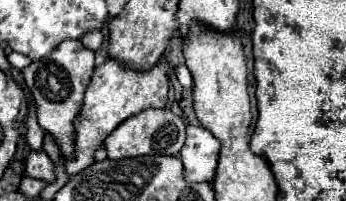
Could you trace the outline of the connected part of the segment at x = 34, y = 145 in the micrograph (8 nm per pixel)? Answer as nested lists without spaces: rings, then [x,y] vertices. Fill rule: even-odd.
[[[35,110],[29,112],[29,116],[27,116],[25,122],[27,122],[27,142],[29,142],[29,148],[33,152],[41,152],[43,150],[43,136],[45,136],[45,132],[37,124]]]

